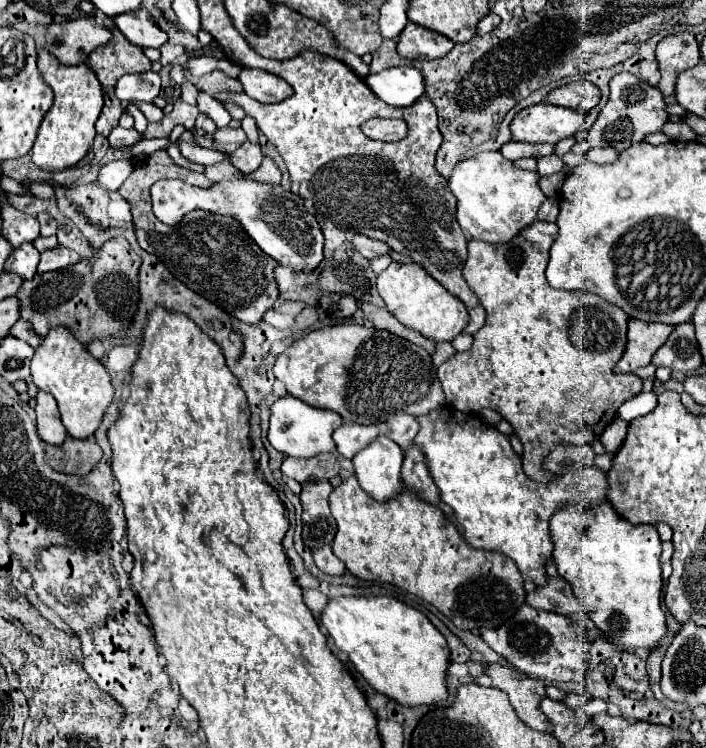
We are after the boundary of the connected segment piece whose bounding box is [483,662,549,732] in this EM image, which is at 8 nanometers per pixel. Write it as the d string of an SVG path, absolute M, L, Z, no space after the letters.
M483 662L485 674L493 680L493 688L499 688L509 694L509 702L515 708L521 722L535 730L549 732L545 716L539 712L539 702L545 698L545 684L541 680L521 676L511 666Z

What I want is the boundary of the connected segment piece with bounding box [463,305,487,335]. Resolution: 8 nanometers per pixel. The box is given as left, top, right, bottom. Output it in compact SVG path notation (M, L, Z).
M481 305L475 308L468 309L468 313L470 316L470 320L463 332L473 335L475 332L483 327L487 318L487 314Z

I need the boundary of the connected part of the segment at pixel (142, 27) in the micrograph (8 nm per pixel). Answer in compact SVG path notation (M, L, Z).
M145 8L115 16L115 26L131 44L141 48L161 48L167 42L167 34L153 22Z

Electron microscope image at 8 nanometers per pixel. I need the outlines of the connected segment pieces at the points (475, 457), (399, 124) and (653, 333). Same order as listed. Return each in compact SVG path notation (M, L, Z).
M445 406L441 410L433 410L425 416L419 416L417 420L421 430L415 436L415 442L421 446L433 482L441 490L441 500L447 506L451 506L455 522L459 524L465 542L473 548L489 548L509 556L517 564L523 578L533 580L537 586L547 584L545 568L551 562L551 552L553 552L553 544L549 538L551 514L561 502L577 502L583 506L605 502L605 490L607 490L605 472L601 472L597 466L583 466L575 472L555 478L549 484L539 484L523 472L521 456L513 452L509 438L499 430L495 430L493 426L481 422L479 418L463 414L451 406Z
M373 118L373 120L367 120L365 124L361 124L361 132L371 140L399 142L399 140L407 138L407 124L403 120Z
M629 320L627 330L627 348L619 362L615 364L615 372L633 372L639 366L647 366L655 350L667 340L673 326L667 324L649 324L643 320Z

